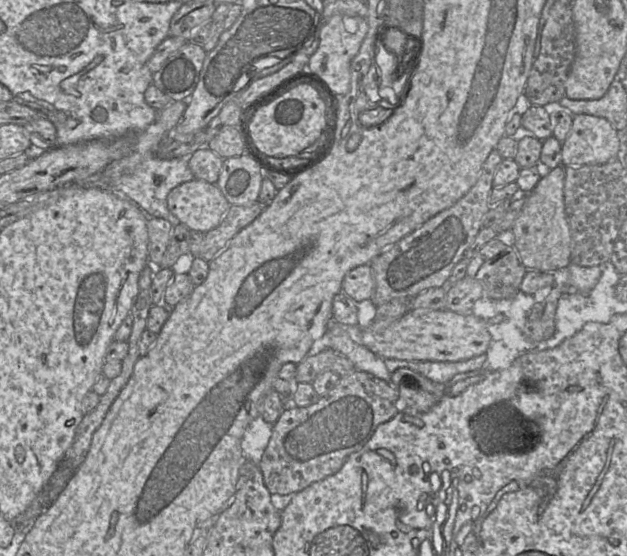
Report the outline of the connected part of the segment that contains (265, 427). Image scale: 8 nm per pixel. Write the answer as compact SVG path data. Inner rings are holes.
M262 416L255 418L246 428L241 442L243 456L260 467L262 455L272 435L273 425Z

